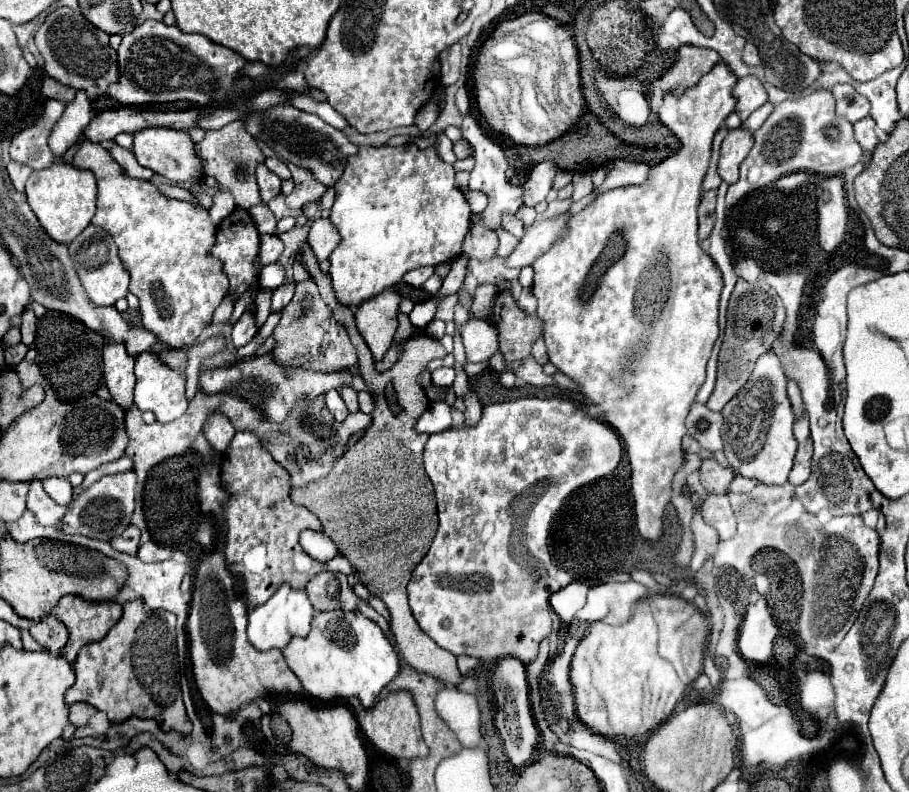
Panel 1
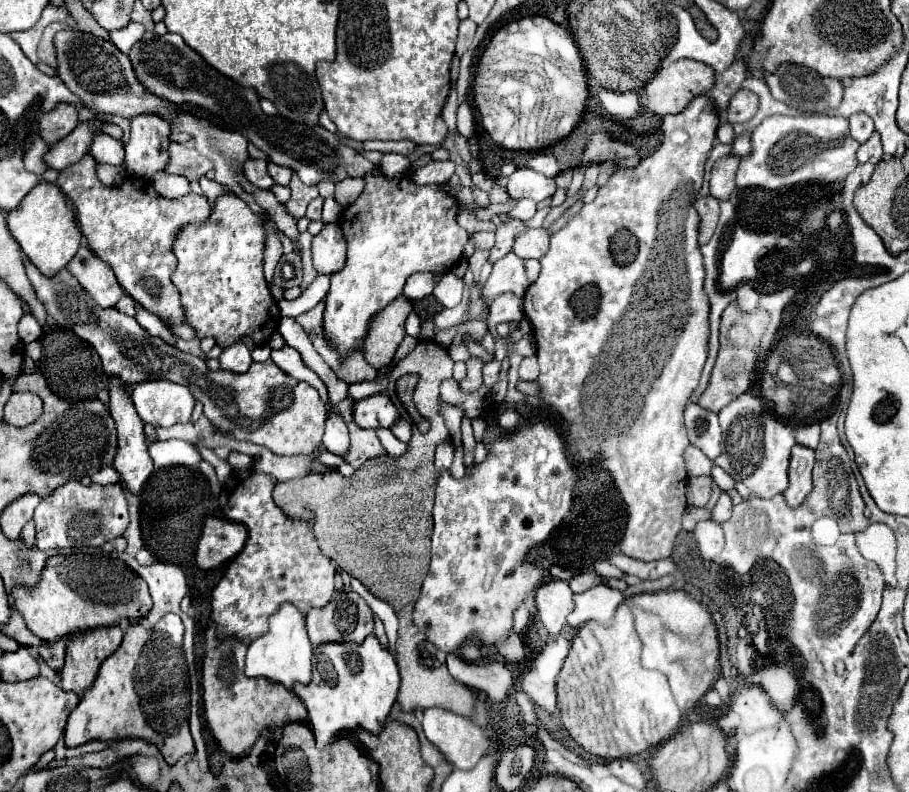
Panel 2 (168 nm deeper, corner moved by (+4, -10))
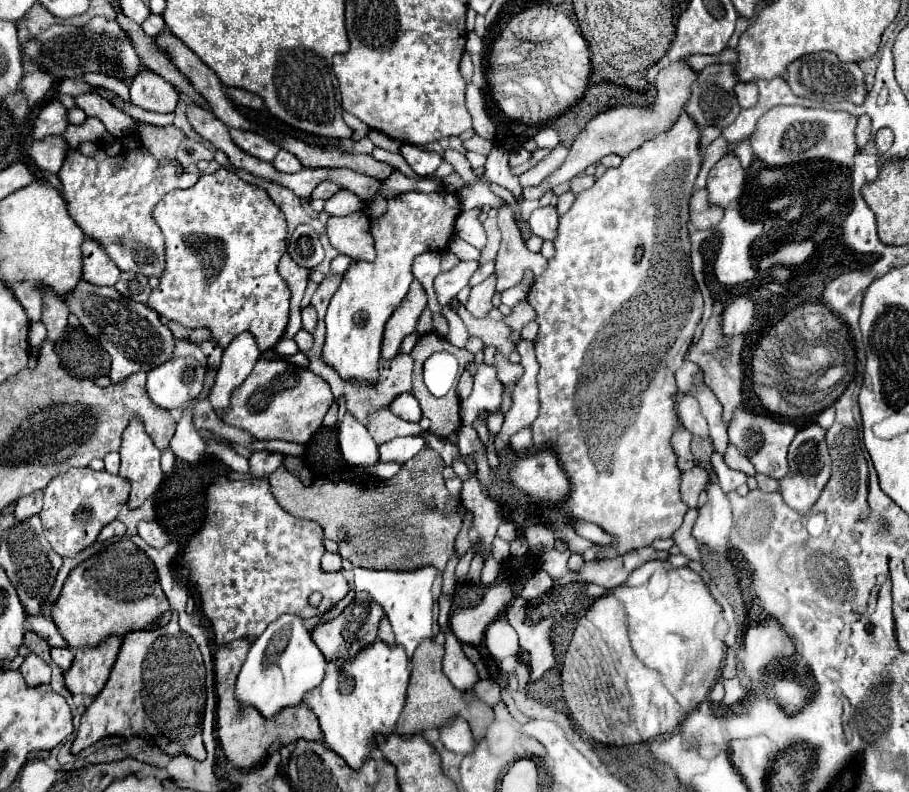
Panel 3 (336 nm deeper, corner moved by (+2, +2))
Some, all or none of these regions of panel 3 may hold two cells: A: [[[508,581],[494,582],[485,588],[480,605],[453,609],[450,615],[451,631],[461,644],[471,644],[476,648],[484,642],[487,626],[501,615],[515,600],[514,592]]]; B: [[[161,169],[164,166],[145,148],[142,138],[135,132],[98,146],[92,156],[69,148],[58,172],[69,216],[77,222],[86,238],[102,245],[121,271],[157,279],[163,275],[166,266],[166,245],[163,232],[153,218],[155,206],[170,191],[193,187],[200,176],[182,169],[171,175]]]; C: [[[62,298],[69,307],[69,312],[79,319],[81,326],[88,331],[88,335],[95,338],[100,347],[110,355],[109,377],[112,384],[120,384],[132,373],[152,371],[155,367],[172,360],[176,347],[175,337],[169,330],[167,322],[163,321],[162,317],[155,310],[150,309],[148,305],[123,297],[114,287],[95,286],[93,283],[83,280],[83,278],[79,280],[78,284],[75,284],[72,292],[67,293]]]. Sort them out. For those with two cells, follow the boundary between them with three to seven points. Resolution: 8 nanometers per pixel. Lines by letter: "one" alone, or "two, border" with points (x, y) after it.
A: one
B: one
C: one

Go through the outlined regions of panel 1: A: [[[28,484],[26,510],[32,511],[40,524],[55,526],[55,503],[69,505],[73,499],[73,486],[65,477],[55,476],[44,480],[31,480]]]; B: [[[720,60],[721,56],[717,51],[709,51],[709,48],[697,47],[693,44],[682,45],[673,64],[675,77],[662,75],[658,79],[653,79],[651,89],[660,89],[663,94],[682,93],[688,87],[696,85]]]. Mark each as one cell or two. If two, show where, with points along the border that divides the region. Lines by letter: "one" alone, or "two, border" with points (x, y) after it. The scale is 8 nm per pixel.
A: two, border (42, 480), (43, 489), (55, 502)
B: one

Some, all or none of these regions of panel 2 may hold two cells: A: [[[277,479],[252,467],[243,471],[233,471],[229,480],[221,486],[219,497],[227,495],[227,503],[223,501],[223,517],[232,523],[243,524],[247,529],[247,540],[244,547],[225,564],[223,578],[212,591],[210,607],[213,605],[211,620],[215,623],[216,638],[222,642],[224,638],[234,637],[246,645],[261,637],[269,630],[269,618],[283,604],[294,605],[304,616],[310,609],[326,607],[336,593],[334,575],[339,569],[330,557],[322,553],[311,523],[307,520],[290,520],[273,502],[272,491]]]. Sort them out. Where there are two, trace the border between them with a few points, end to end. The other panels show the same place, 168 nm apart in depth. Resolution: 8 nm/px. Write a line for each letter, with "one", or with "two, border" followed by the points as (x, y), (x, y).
A: one

